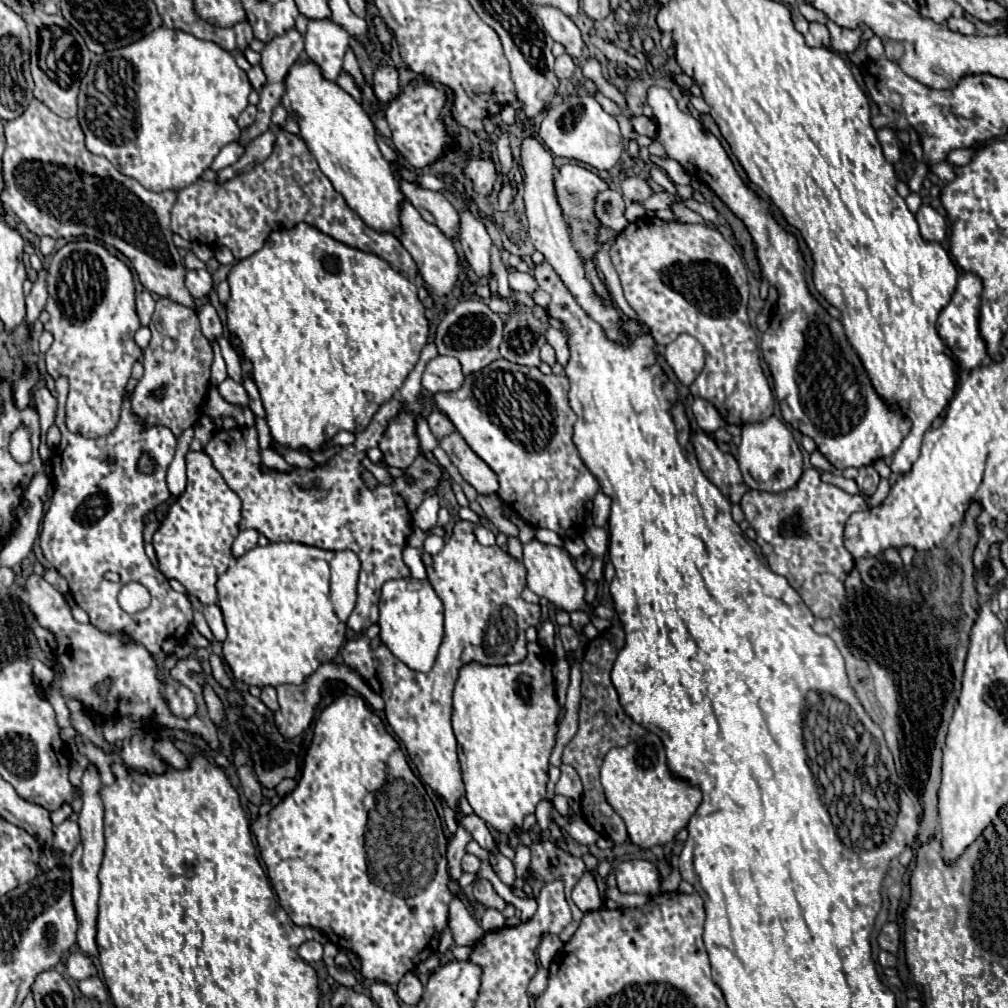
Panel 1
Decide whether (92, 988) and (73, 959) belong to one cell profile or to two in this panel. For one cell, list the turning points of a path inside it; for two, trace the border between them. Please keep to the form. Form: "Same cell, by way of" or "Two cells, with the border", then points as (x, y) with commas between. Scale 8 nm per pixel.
Two cells, with the border (77, 982), (83, 981), (84, 979), (89, 979), (93, 976), (100, 975)

